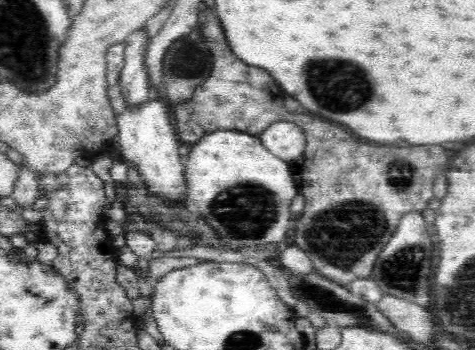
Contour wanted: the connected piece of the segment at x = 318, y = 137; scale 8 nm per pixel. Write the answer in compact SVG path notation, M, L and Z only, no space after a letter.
M319 119L315 121L315 127L302 130L306 139L303 153L289 165L299 193L304 195L304 208L294 218L292 226L295 227L293 243L308 255L317 276L347 287L351 281L374 273L375 263L403 215L428 207L429 201L434 198L436 179L449 169L449 157L441 145L395 147L363 143L353 139L349 133L343 133L339 127Z

